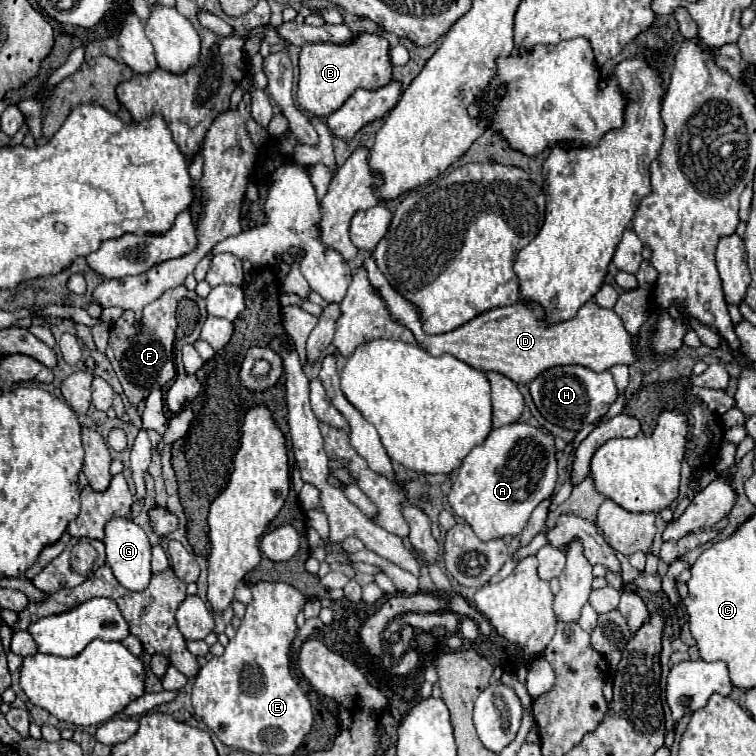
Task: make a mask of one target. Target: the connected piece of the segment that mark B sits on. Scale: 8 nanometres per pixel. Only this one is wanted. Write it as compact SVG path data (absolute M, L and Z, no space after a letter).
M358 34L352 44L338 46L330 42L306 44L299 55L297 102L304 111L319 117L336 112L358 88L378 90L392 80L390 48L378 34Z

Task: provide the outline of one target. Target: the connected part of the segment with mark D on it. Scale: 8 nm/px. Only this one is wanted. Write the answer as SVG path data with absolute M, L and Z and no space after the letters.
M372 256L364 260L364 266L368 270L368 278L372 286L388 302L388 310L392 318L408 326L414 332L418 344L426 348L432 356L452 354L480 372L494 370L504 374L516 384L530 384L538 374L542 374L544 370L552 366L580 364L594 372L604 372L616 364L630 366L640 358L640 346L632 344L636 336L632 336L624 328L622 318L614 310L600 308L592 300L588 300L572 320L558 322L558 324L548 324L544 320L544 310L542 306L538 306L538 302L518 300L516 304L510 304L510 306L498 306L498 308L486 310L478 314L474 320L458 326L452 332L428 336L422 330L422 322L420 322L416 306L406 302L400 294L392 290L392 286L386 282L384 274L378 270Z

